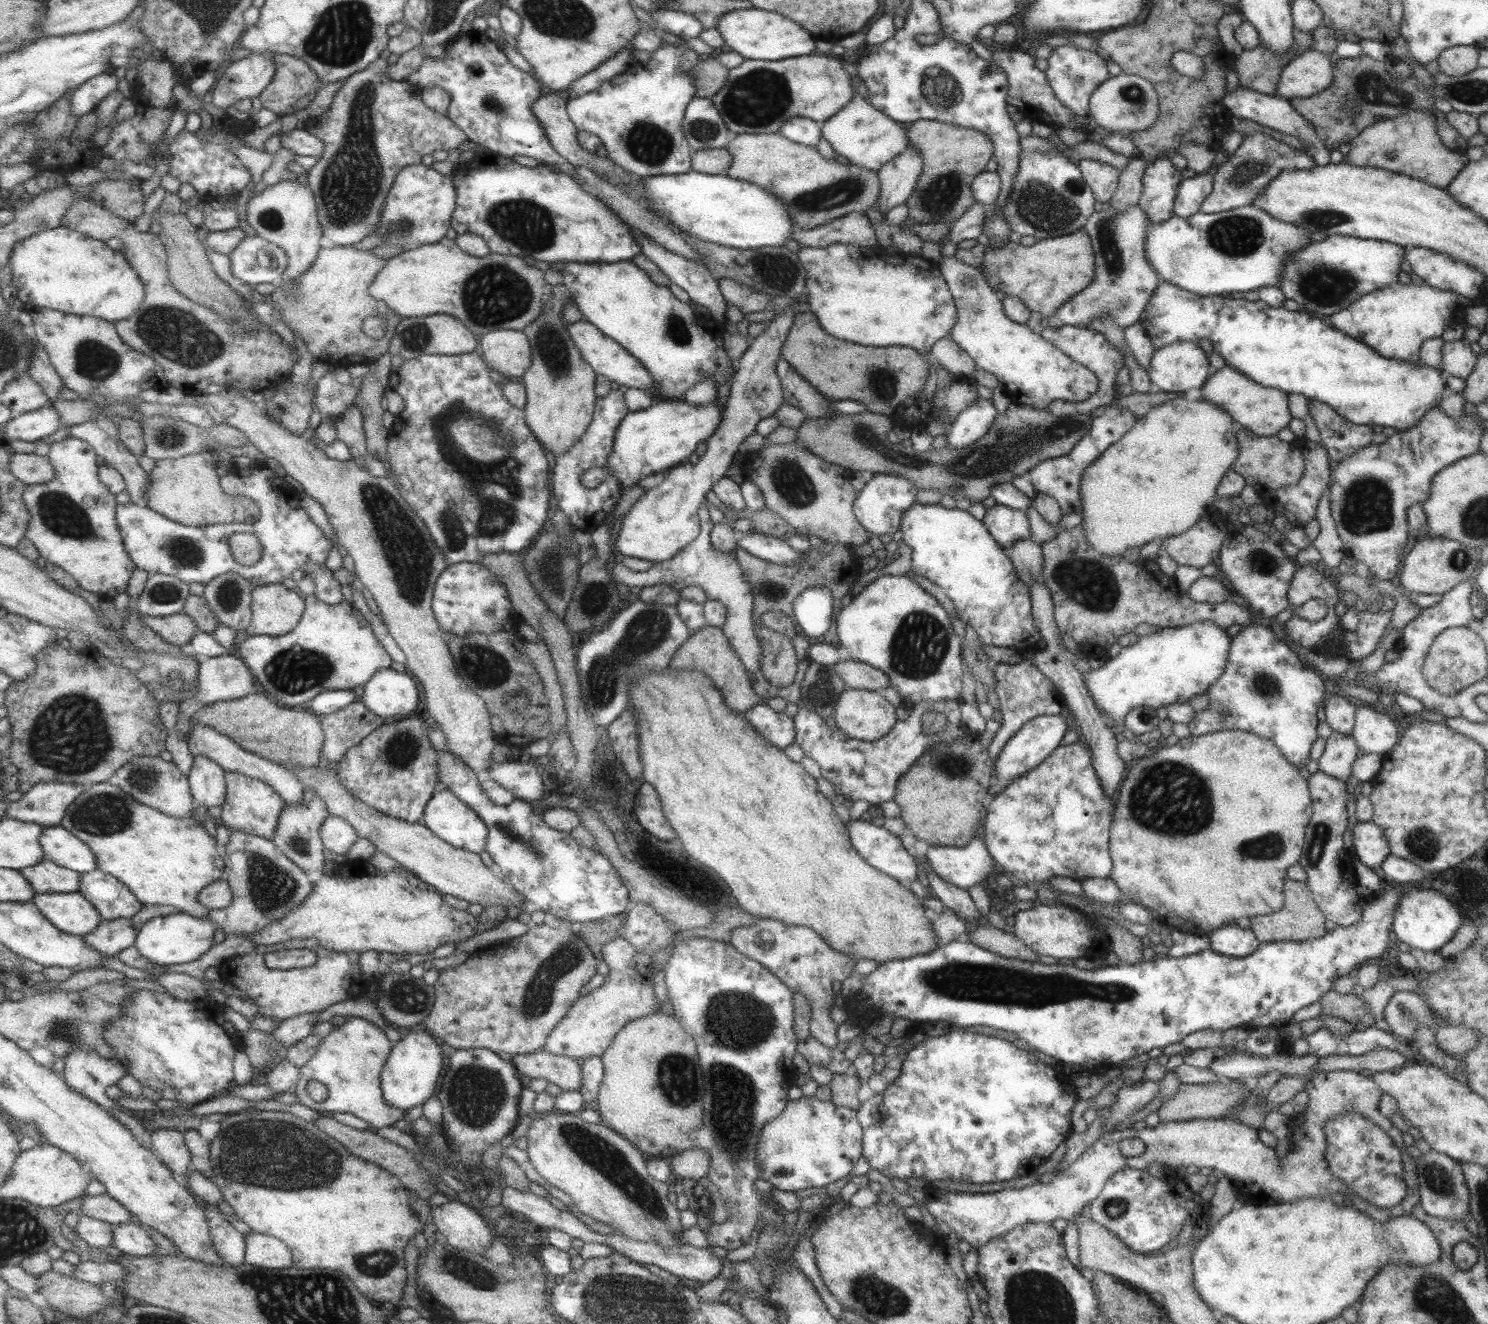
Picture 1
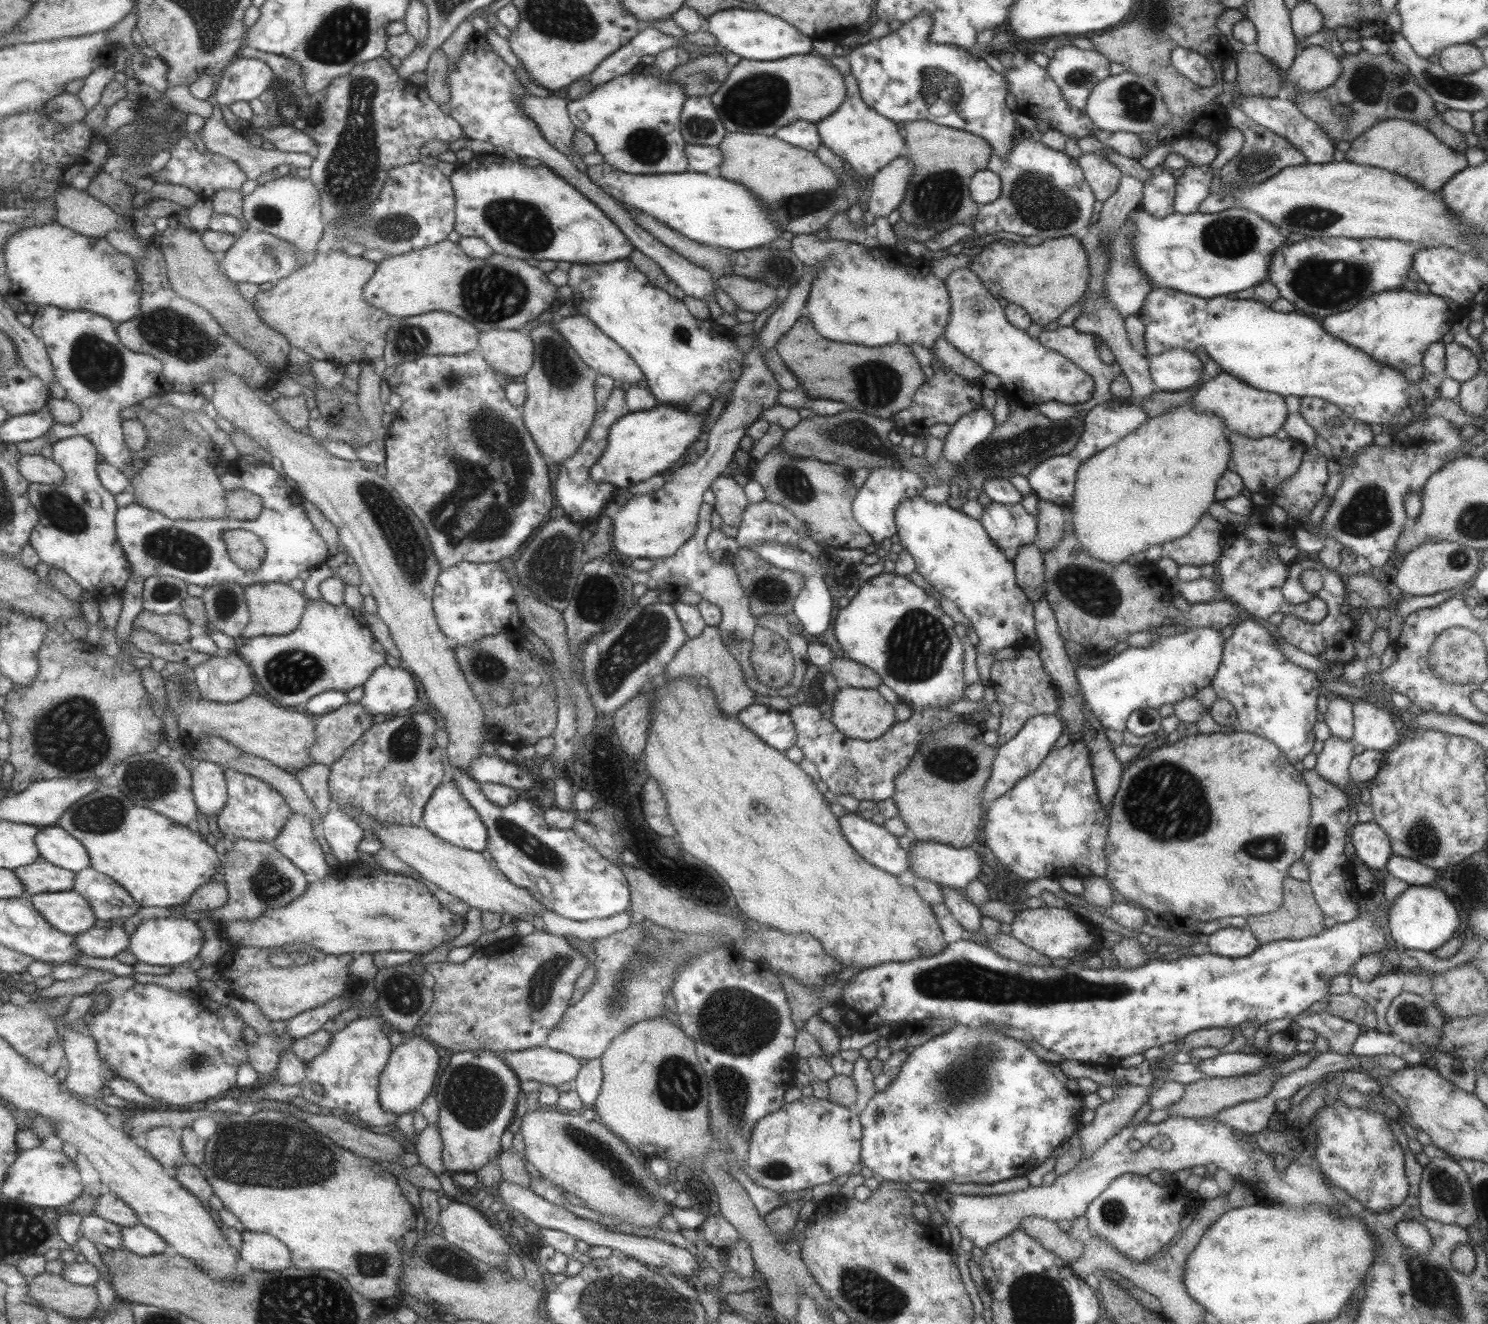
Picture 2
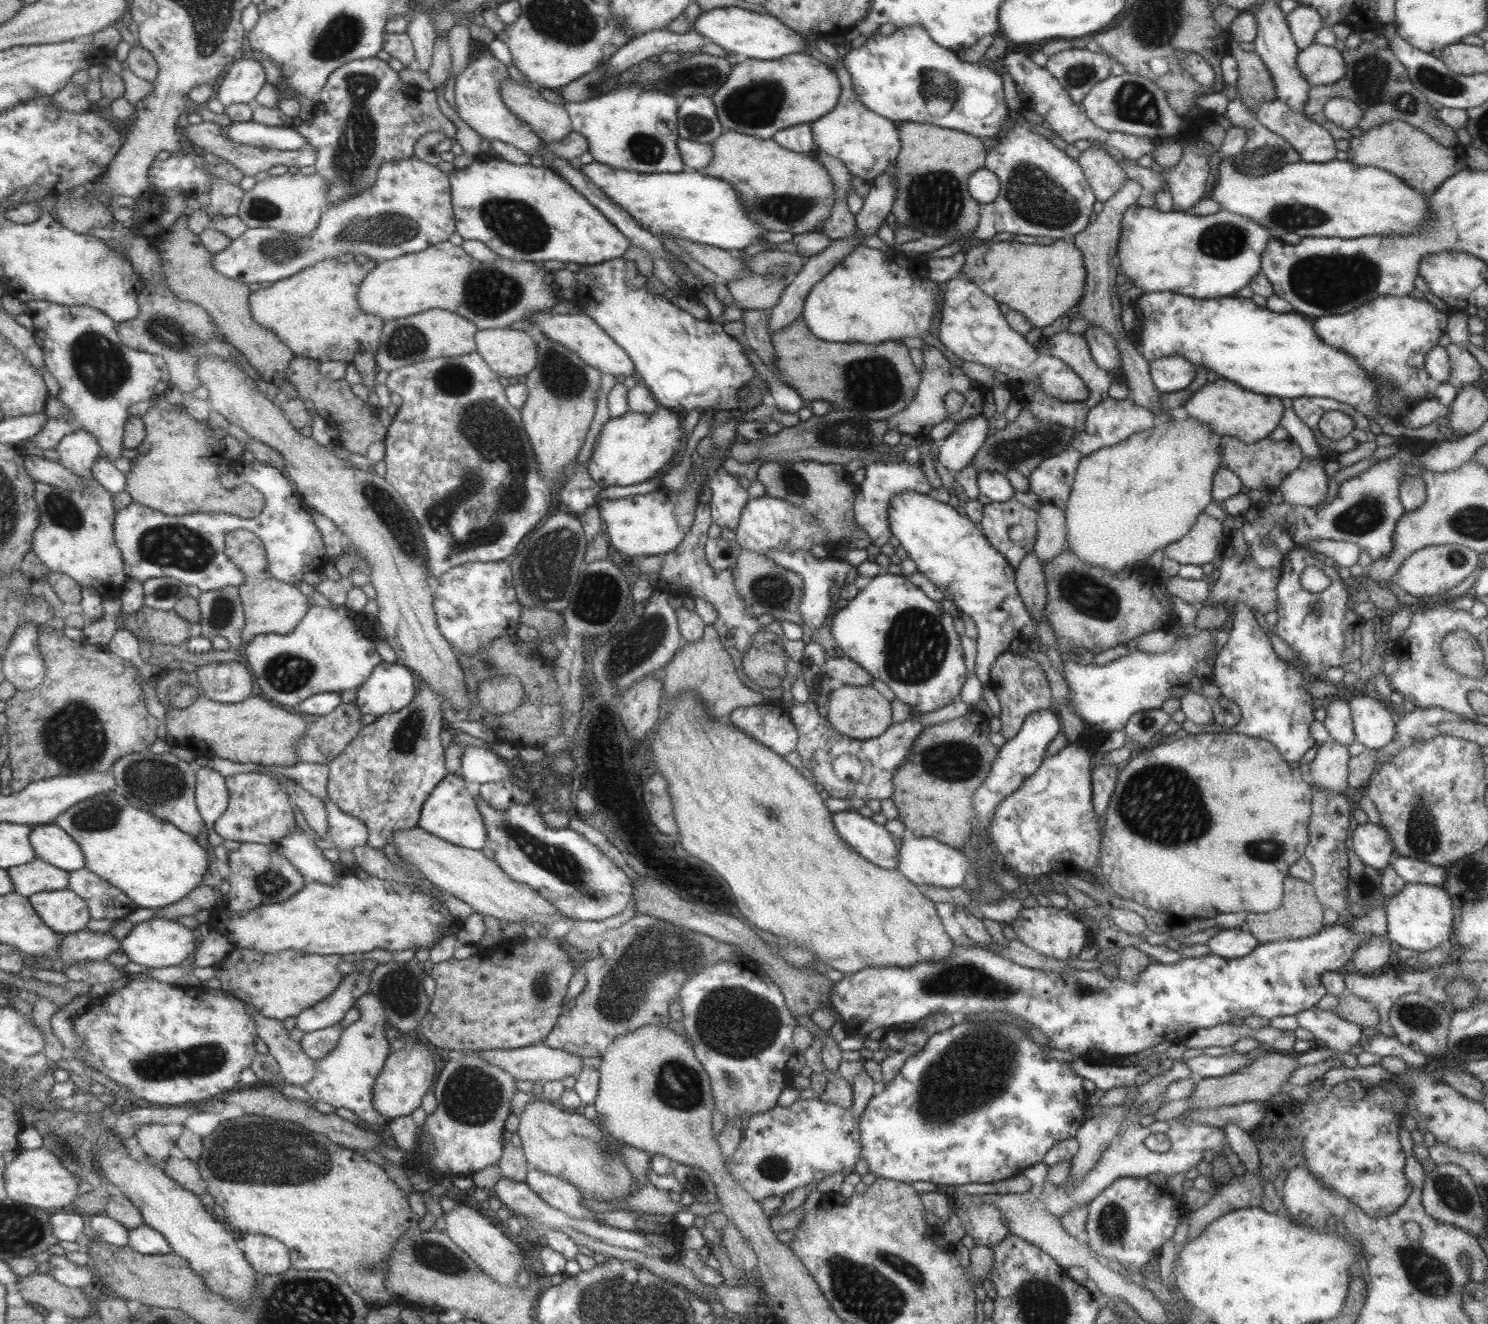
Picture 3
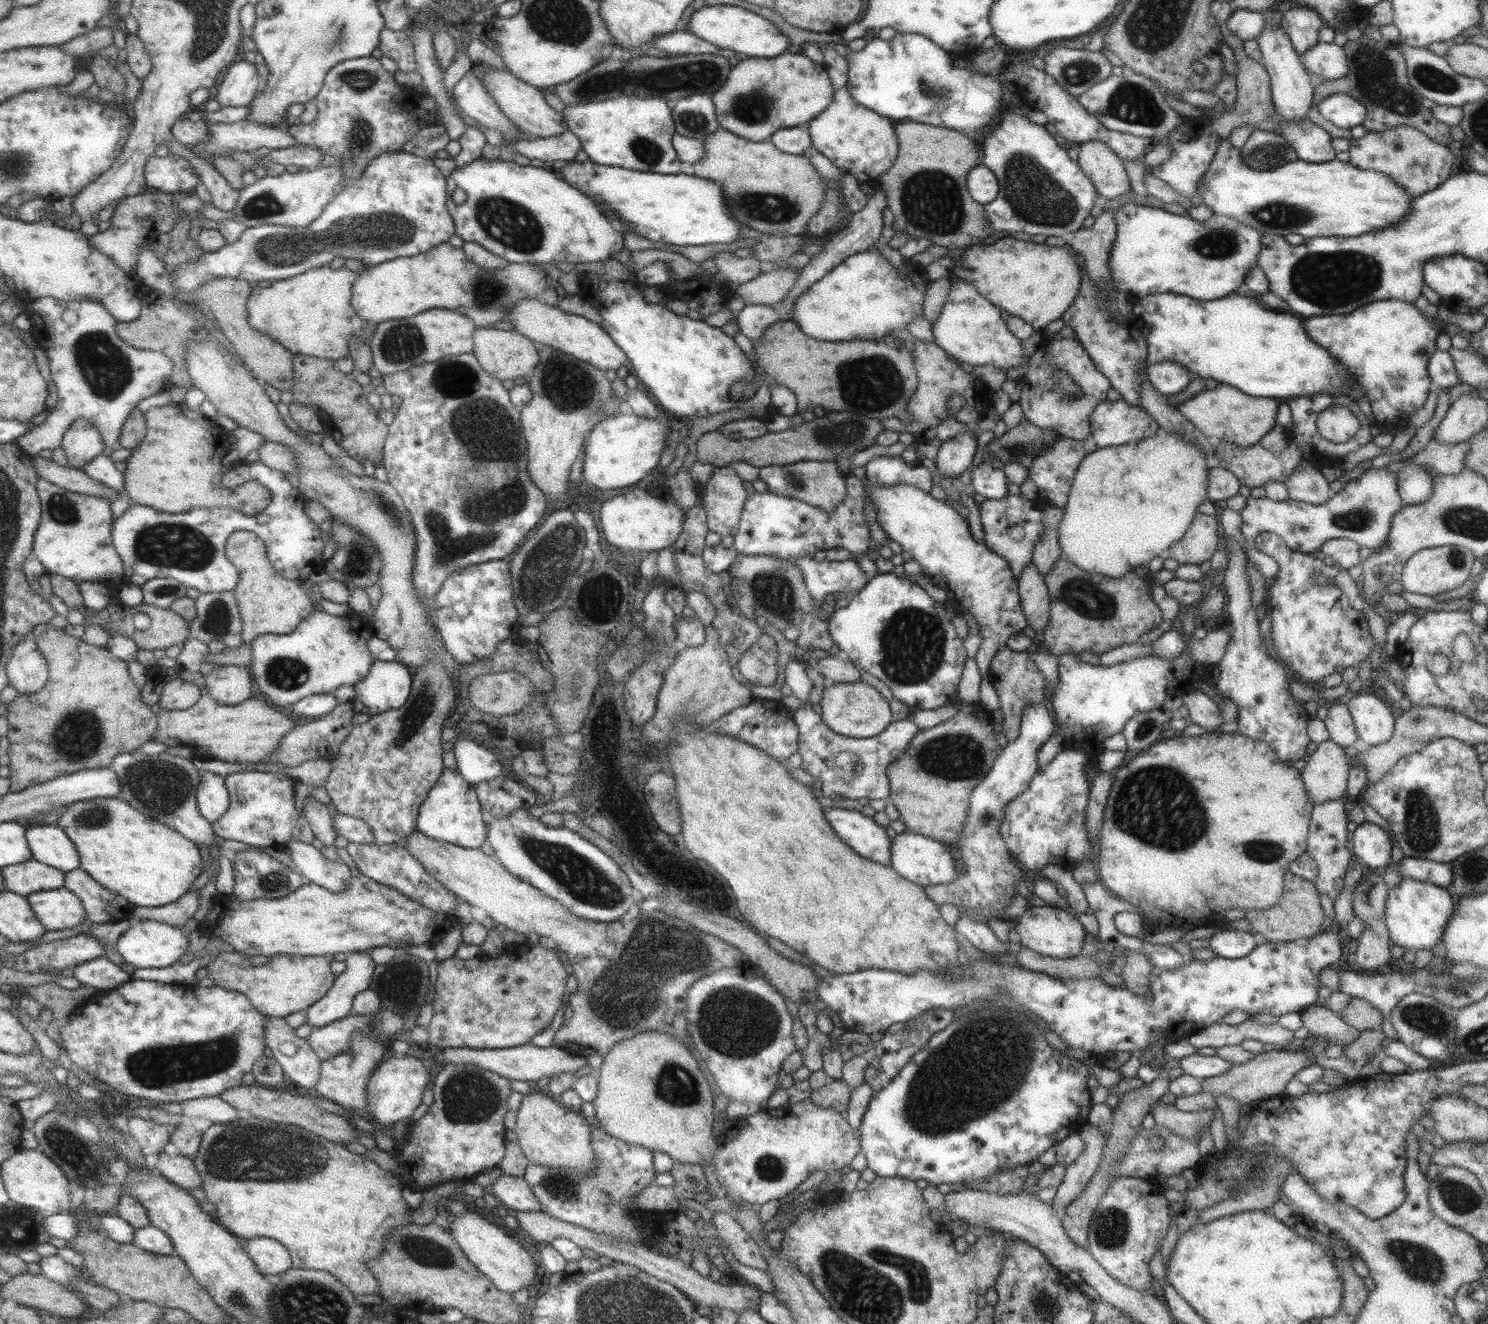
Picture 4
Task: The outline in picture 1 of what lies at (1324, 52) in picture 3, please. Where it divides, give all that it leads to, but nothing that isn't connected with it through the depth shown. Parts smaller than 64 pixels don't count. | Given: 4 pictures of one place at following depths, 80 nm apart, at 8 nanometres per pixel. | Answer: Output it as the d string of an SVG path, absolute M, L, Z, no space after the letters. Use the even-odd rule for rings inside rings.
M1305 50L1295 55L1281 71L1276 94L1285 99L1313 96L1327 89L1333 81L1334 64L1329 55Z

